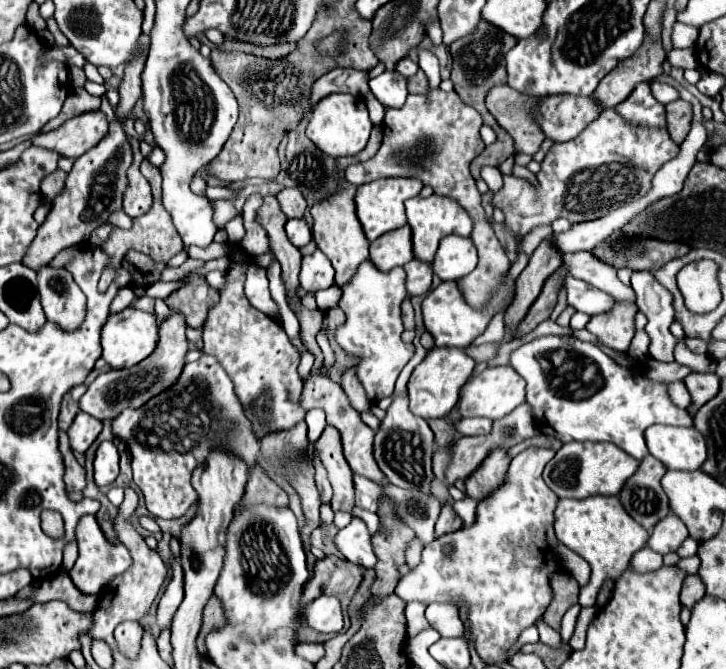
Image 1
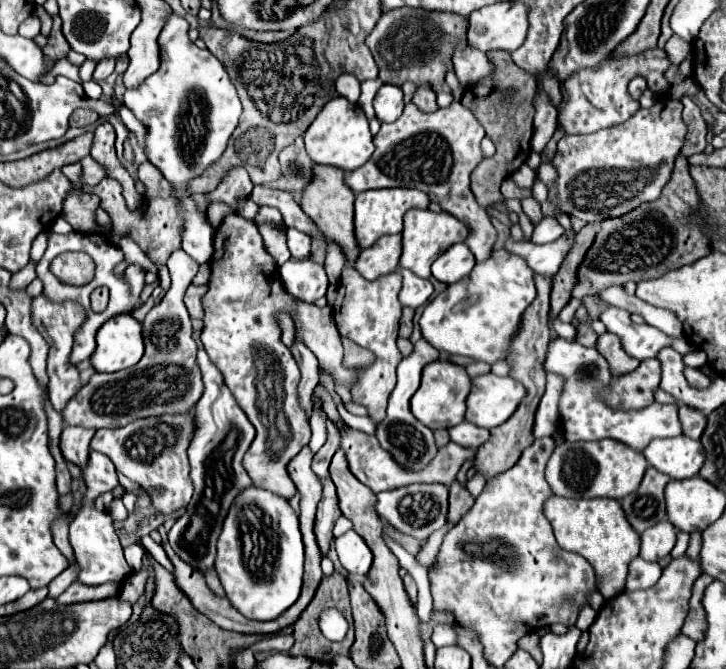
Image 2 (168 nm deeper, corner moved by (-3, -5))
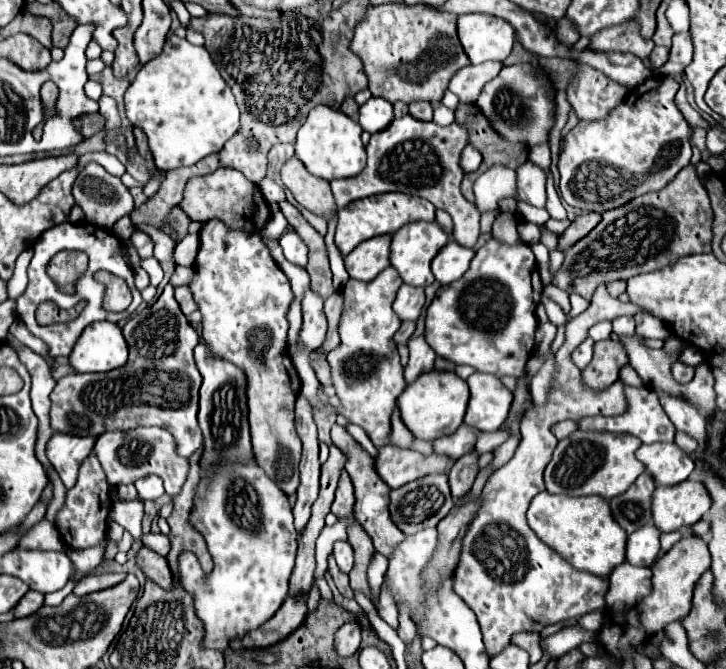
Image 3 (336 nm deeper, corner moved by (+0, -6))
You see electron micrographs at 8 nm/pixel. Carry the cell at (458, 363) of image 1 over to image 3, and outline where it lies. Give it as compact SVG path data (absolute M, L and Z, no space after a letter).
M426 372L418 376L400 396L398 396L398 408L404 424L410 428L410 432L416 438L422 440L436 440L438 436L452 434L458 430L458 426L464 420L464 412L468 406L468 384L456 374L456 372Z

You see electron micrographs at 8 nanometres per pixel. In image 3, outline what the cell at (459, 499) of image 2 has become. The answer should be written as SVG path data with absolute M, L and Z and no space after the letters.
M470 452L466 456L462 456L460 460L454 462L454 468L448 474L448 482L450 482L450 490L452 490L452 498L458 500L462 498L474 484L474 478L478 474L478 454Z

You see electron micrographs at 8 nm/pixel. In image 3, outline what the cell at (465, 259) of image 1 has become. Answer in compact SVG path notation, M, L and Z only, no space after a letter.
M450 242L442 252L432 260L432 274L440 284L450 284L466 274L470 262L474 258L474 250L462 248L458 242Z

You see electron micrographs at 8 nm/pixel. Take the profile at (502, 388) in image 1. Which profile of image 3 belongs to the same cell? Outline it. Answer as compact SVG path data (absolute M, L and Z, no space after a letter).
M474 372L466 382L470 386L470 402L464 424L482 432L498 430L508 418L512 392L492 374Z

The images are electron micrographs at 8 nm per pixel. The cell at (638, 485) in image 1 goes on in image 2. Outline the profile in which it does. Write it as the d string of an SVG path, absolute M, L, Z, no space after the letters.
M647 467L639 489L621 499L625 517L637 533L643 533L647 527L653 527L667 517L663 497L663 489L667 483L669 477L665 473Z

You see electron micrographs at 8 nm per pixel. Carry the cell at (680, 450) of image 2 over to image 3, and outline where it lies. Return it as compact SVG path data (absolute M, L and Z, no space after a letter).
M676 442L642 444L636 458L646 466L646 472L660 486L680 484L694 470L694 460Z

